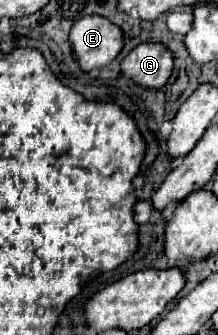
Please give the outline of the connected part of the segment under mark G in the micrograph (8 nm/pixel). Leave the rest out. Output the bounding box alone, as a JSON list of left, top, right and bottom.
[120,42,172,90]

